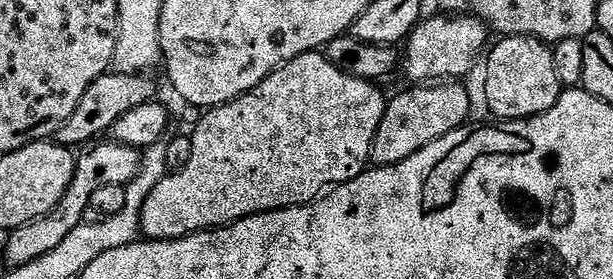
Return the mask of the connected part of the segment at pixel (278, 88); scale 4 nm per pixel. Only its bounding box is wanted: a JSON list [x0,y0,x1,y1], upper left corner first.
[140,51,386,241]

